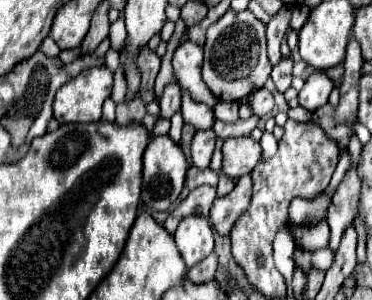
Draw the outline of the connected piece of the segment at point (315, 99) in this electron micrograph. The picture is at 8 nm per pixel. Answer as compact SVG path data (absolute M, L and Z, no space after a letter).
M311 73L299 91L299 103L307 111L315 111L327 103L329 93L333 91L333 81L327 77L327 73Z

